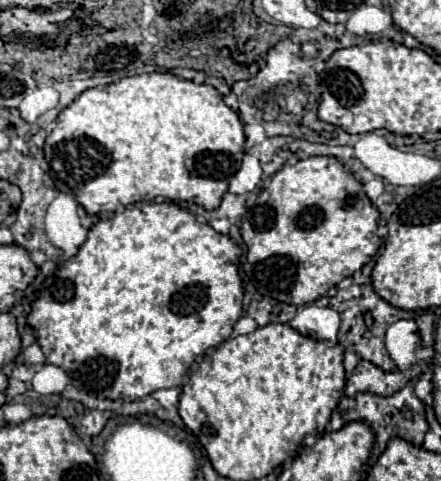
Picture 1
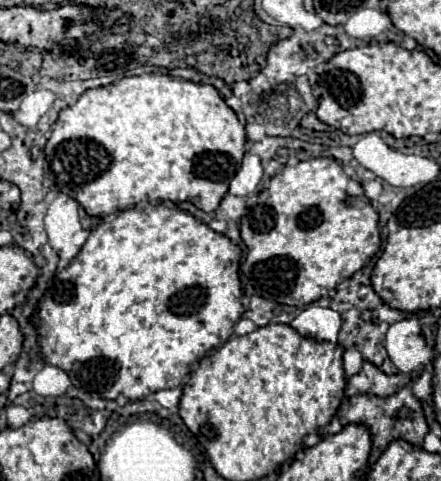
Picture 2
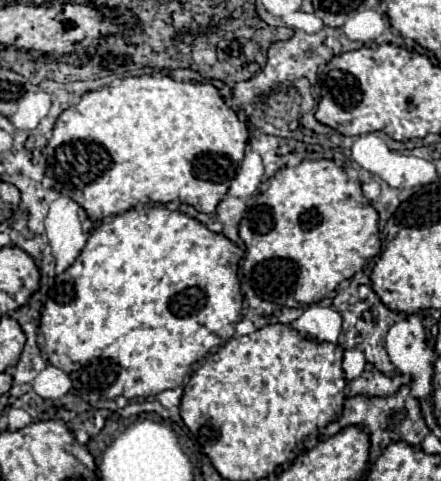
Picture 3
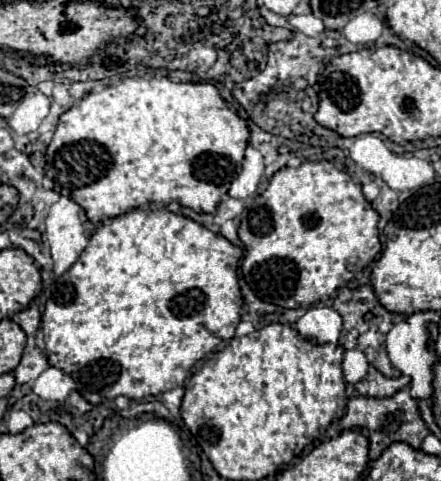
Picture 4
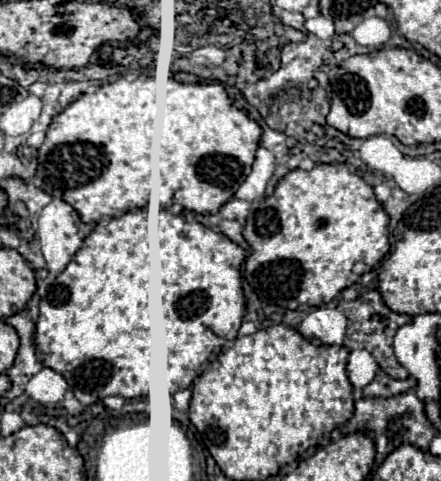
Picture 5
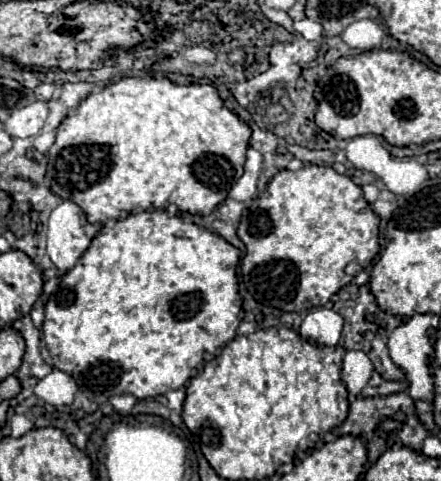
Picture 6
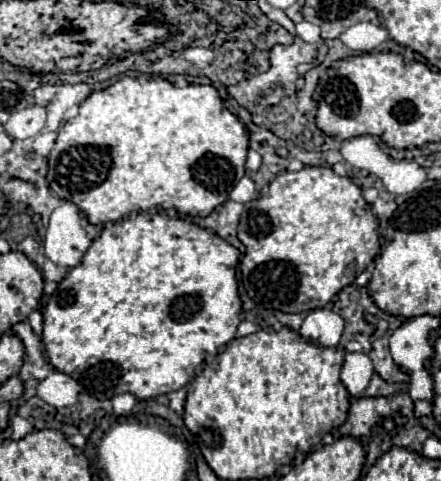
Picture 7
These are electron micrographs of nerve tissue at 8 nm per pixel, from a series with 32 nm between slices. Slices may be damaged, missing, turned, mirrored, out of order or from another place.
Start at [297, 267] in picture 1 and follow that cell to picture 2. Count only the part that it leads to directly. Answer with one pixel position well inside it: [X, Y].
[312, 227]

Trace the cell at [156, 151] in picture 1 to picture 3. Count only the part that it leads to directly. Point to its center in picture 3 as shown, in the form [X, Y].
[150, 140]

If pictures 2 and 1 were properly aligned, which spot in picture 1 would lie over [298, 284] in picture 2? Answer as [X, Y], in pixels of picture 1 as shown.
[298, 284]

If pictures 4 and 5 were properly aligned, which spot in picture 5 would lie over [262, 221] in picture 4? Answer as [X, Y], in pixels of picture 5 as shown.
[269, 221]

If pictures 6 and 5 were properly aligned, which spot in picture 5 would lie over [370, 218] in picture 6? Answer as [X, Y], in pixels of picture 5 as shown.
[380, 218]

